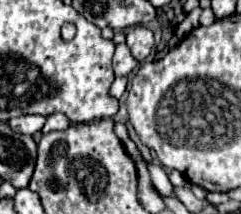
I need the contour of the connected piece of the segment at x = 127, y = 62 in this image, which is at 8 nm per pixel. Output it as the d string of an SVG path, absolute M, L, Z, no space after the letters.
M125 43L117 45L115 55L113 55L113 71L115 71L115 75L125 75L127 77L133 69L137 69L137 65L139 63L133 59L129 47Z

